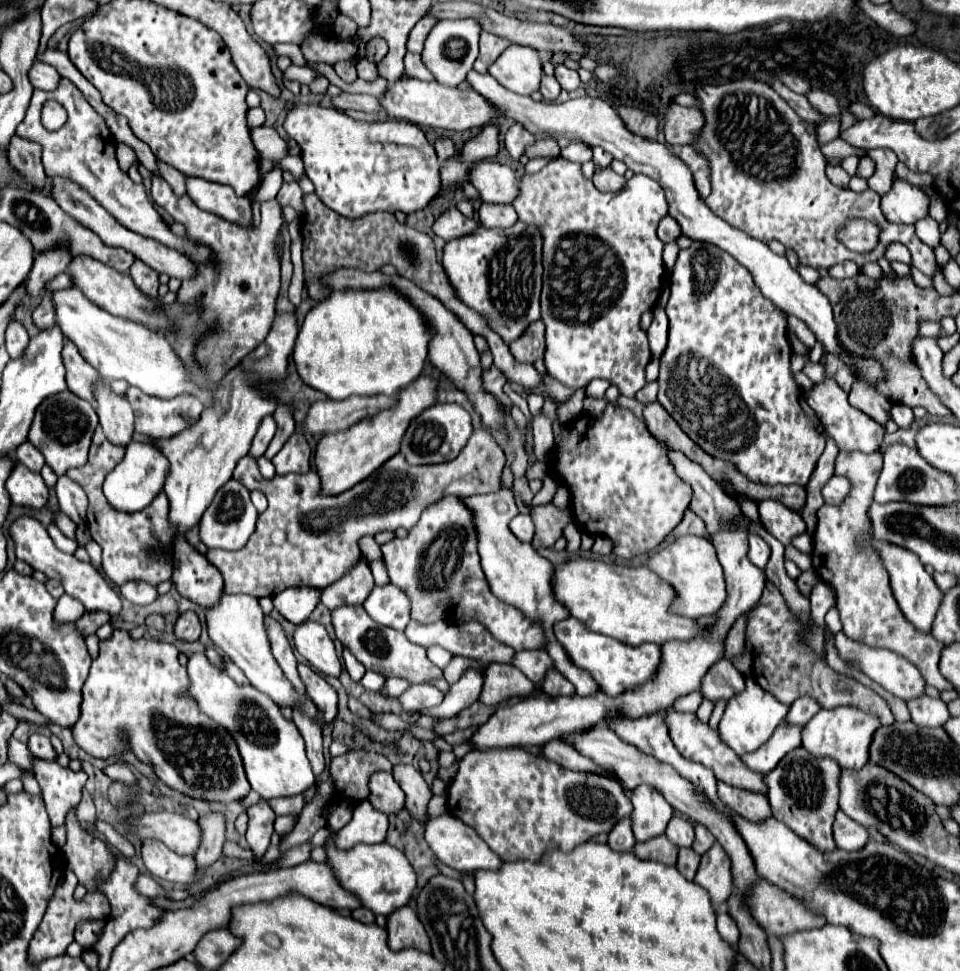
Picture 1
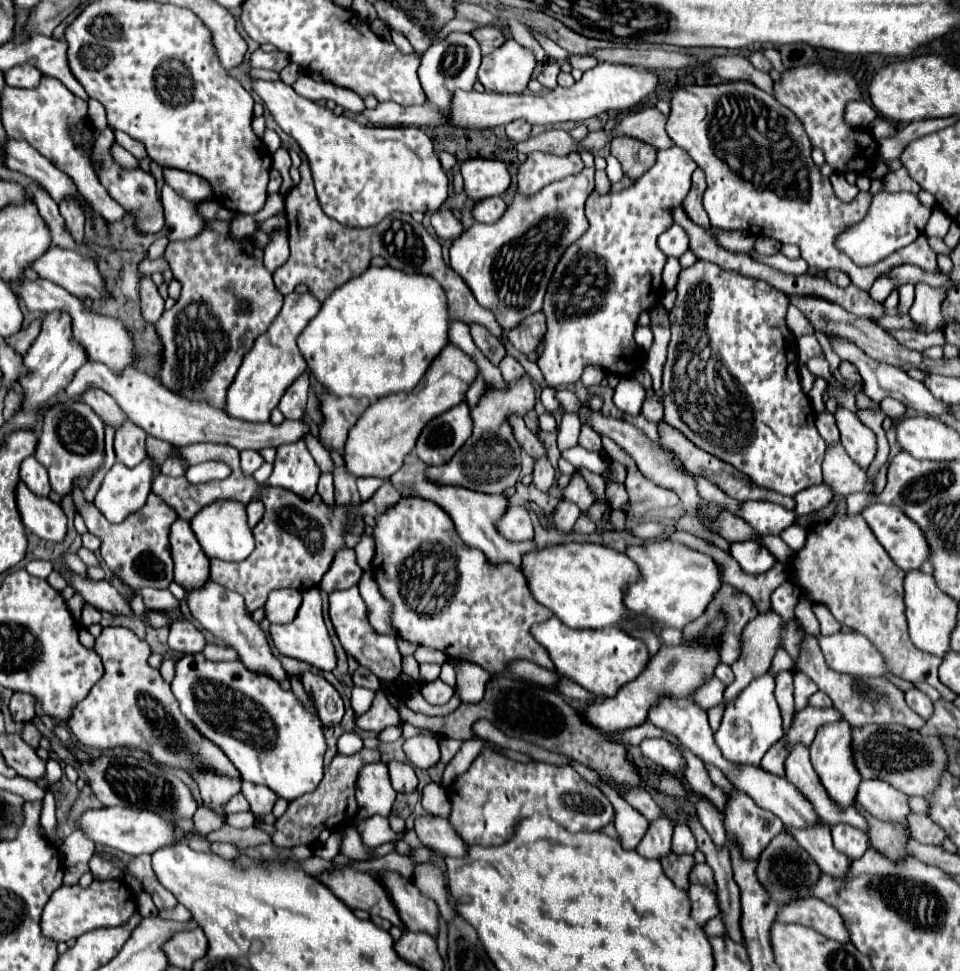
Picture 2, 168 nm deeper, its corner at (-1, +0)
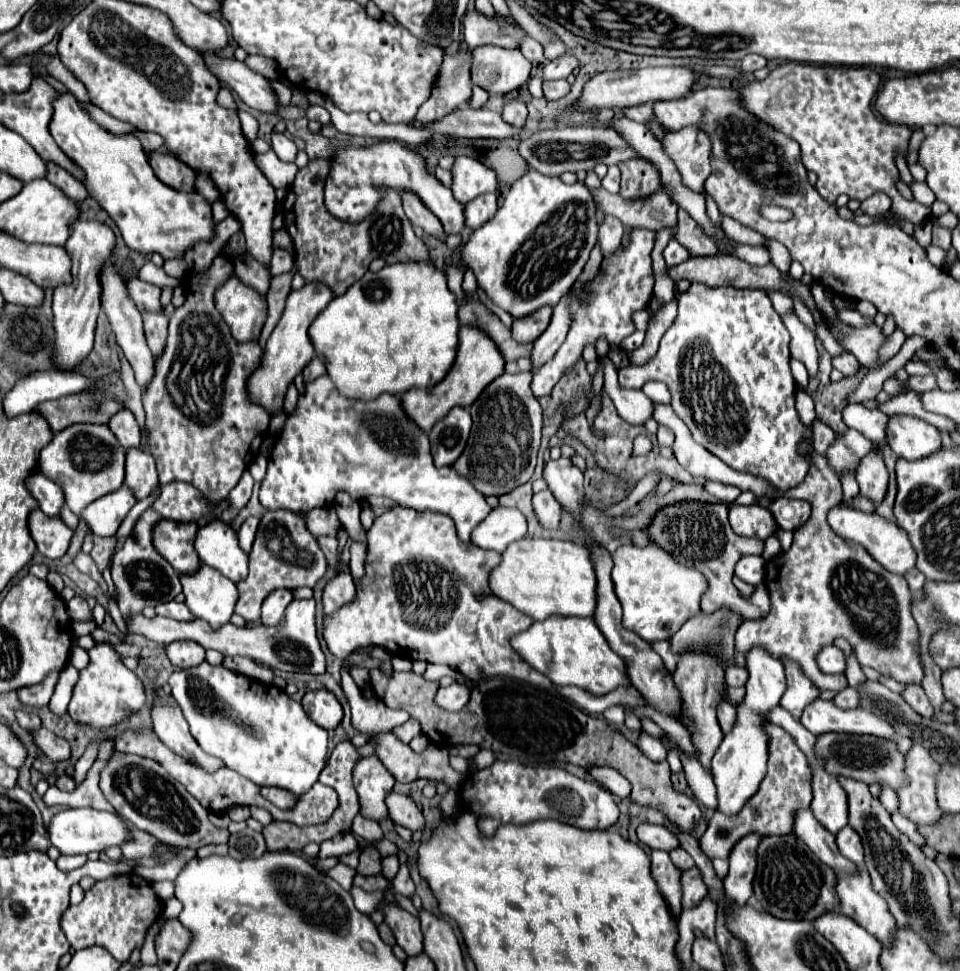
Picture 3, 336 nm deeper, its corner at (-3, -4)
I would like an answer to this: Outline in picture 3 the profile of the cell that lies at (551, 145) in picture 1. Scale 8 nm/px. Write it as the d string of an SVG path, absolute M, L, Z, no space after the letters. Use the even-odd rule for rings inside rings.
M585 125L585 127L563 127L563 129L543 129L523 139L519 145L521 157L529 163L531 169L537 169L543 175L561 175L565 171L591 171L597 163L617 165L619 161L633 159L635 149L621 137L613 127Z

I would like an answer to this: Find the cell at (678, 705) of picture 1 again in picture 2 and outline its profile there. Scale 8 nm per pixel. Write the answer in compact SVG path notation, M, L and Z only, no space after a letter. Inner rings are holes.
M715 677L711 679L711 683L707 683L705 687L697 689L695 691L695 701L701 703L703 709L709 709L709 707L715 707L723 701L723 691L725 691L725 685L719 683Z

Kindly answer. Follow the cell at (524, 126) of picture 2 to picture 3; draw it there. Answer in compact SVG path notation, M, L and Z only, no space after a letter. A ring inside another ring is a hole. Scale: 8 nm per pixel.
M519 101L509 103L509 105L505 105L505 109L503 109L503 119L505 119L509 125L513 125L513 127L523 129L523 127L525 127L525 121L527 121L527 107L525 107L523 103L519 103Z

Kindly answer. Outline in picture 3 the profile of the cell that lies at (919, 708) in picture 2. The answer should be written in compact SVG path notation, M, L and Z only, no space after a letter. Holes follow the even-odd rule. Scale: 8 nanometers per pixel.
M907 685L907 689L903 691L903 697L919 715L933 717L933 707L931 707L931 703L929 703L921 685Z

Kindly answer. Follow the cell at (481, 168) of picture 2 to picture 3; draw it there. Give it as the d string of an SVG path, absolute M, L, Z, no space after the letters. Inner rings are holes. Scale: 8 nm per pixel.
M457 157L451 169L453 197L459 203L469 203L477 195L497 193L497 173L471 157Z

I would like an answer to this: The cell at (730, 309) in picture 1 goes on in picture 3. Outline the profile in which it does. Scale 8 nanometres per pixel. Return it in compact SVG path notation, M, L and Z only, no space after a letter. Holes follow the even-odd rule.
M691 283L679 297L679 313L661 339L659 353L643 366L629 365L619 371L619 385L641 389L649 379L663 381L671 391L671 407L689 427L693 439L717 455L731 469L763 477L779 493L797 487L811 467L813 445L807 455L799 453L801 441L813 441L813 431L803 425L795 409L795 379L791 375L787 329L763 289L709 287Z

